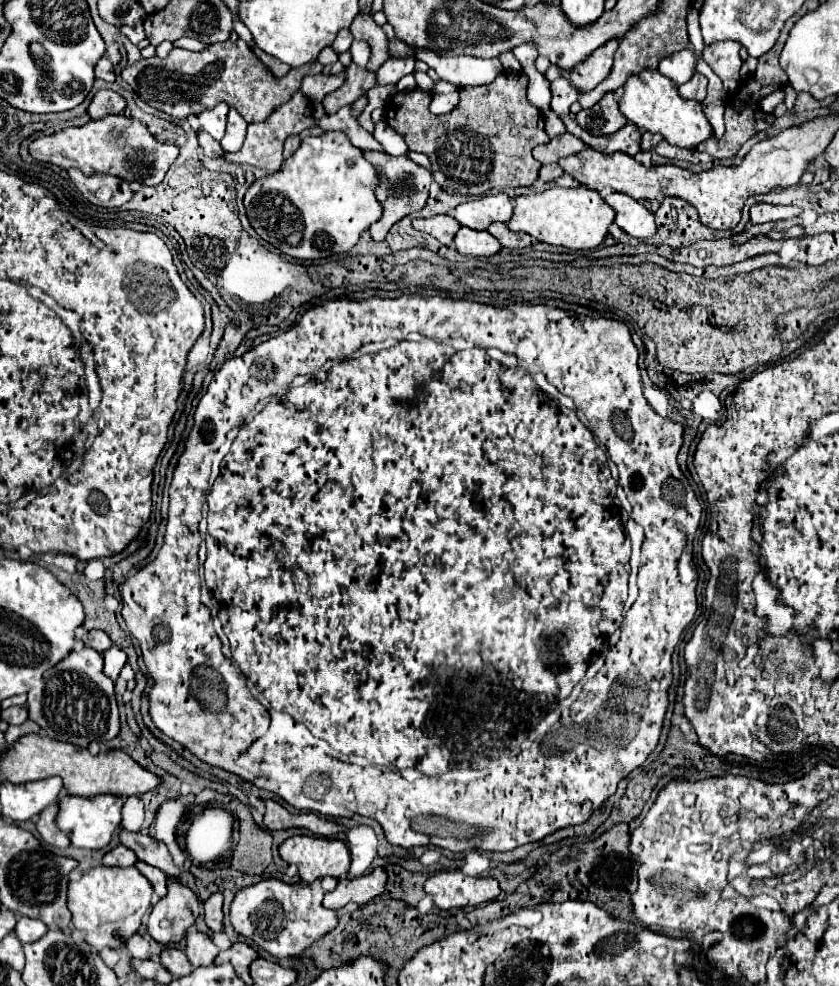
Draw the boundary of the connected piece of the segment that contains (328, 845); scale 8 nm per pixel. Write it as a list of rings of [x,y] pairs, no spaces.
[[[295,835],[281,843],[279,857],[285,863],[295,863],[303,883],[315,879],[335,877],[341,879],[349,871],[349,849],[339,839]]]

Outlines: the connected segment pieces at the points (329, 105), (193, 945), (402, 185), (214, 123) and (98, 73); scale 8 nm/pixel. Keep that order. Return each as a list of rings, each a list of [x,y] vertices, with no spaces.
[[[351,63],[345,69],[345,73],[347,73],[345,83],[337,91],[325,95],[325,99],[323,99],[323,107],[325,107],[327,115],[333,115],[333,113],[337,113],[337,109],[355,103],[375,85],[375,73],[367,71],[365,67],[357,67],[355,63]]]
[[[195,929],[187,931],[187,957],[193,967],[211,965],[213,959],[217,957],[217,953],[219,953],[219,949],[213,945],[213,941],[207,935],[203,935]]]
[[[365,151],[365,159],[377,169],[379,177],[381,179],[387,179],[391,183],[379,183],[375,185],[375,195],[379,197],[379,203],[383,207],[383,217],[373,223],[369,227],[369,233],[371,233],[371,239],[373,241],[383,241],[387,231],[403,217],[407,215],[413,215],[417,211],[421,211],[425,207],[425,201],[427,201],[427,195],[429,195],[429,185],[433,181],[431,173],[419,165],[415,165],[409,157],[393,157],[393,155],[387,155],[387,153],[377,153],[377,151]]]
[[[219,103],[215,109],[211,111],[203,111],[199,115],[199,123],[201,123],[201,131],[207,131],[215,141],[221,141],[221,137],[225,135],[225,123],[227,123],[227,113],[229,107],[225,103]]]
[[[101,57],[99,63],[95,65],[95,77],[103,79],[103,81],[115,81],[115,73],[113,73],[113,65],[107,57]]]

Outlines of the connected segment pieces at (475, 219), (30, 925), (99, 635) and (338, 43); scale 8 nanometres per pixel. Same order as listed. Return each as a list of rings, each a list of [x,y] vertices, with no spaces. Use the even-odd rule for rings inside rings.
[[[495,193],[495,195],[485,195],[481,199],[457,205],[453,211],[453,217],[461,227],[483,231],[495,221],[507,223],[511,219],[511,213],[513,213],[511,199],[505,193]]]
[[[21,917],[15,925],[15,935],[21,943],[33,943],[33,941],[41,939],[45,933],[47,933],[47,925],[39,919]]]
[[[87,631],[83,635],[83,643],[85,643],[85,647],[91,647],[91,649],[95,649],[99,653],[107,651],[113,645],[113,641],[109,639],[109,635],[105,631]]]
[[[345,29],[345,31],[339,31],[337,39],[331,43],[331,49],[335,49],[337,55],[341,55],[351,47],[351,43],[353,43],[353,35],[351,35],[349,29]]]

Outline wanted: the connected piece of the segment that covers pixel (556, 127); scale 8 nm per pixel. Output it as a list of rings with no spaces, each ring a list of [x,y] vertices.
[[[550,110],[544,116],[544,122],[545,131],[548,134],[548,136],[554,136],[554,134],[560,135],[562,134],[562,132],[566,132],[566,127],[564,123],[552,110]]]

